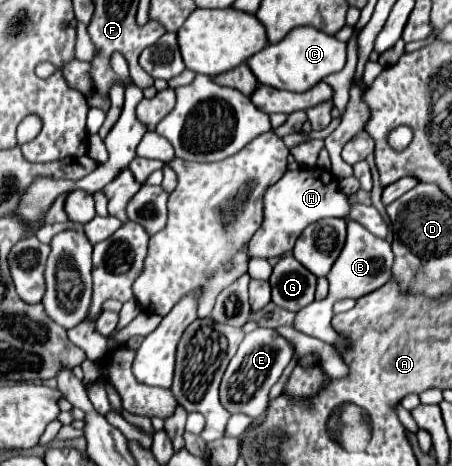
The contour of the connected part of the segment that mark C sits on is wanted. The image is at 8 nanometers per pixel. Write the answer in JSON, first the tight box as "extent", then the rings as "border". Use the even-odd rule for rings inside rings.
{"extent":[246,26,346,92],"border":[[[300,26],[296,30],[290,30],[278,44],[264,46],[264,50],[248,58],[246,64],[260,84],[290,92],[306,92],[318,82],[322,82],[328,74],[340,72],[344,68],[346,42],[340,42],[334,36],[328,36],[312,26]]]}

